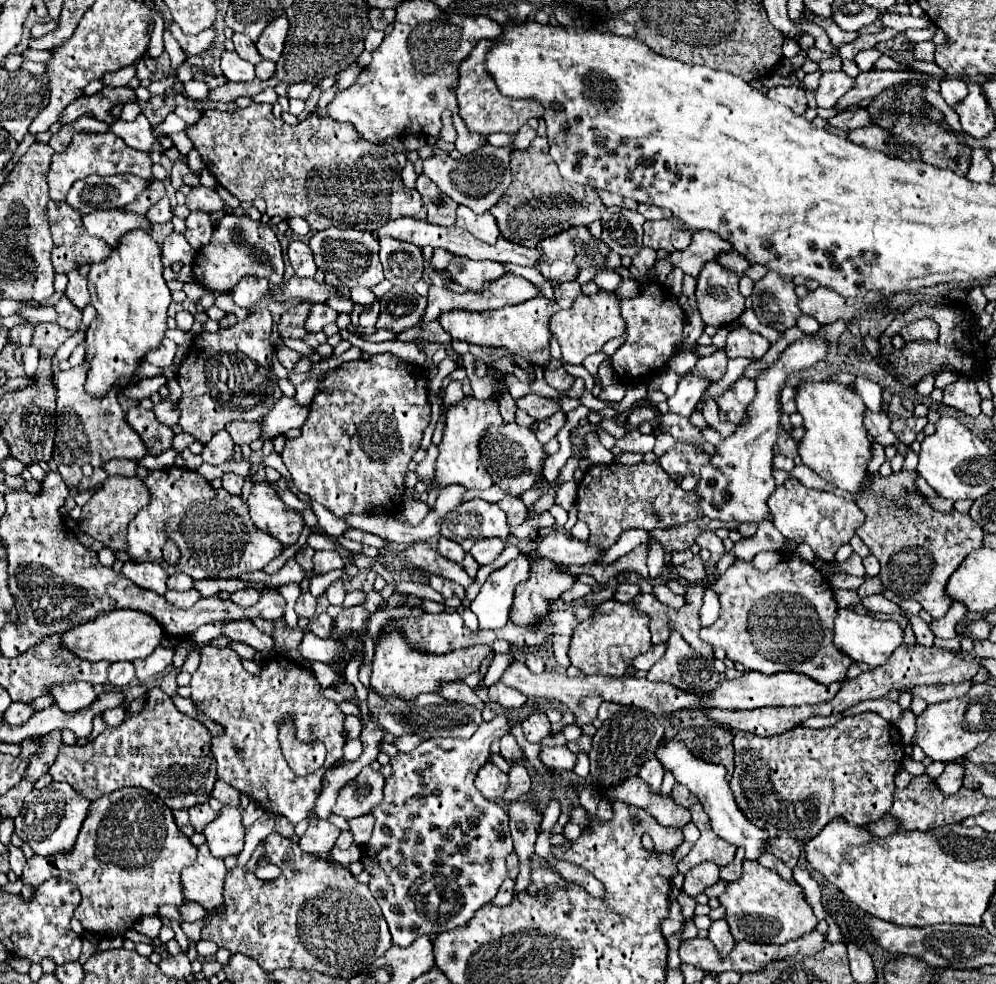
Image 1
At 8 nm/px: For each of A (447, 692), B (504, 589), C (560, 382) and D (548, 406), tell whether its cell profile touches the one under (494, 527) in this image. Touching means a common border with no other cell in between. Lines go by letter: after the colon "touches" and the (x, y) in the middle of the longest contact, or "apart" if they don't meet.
A: apart
B: apart
C: apart
D: apart

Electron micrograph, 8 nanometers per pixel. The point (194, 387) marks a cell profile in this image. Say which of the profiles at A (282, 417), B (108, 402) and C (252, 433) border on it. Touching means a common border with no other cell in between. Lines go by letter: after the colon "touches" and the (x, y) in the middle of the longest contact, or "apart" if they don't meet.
A: touches (272, 407)
B: apart
C: touches (240, 420)

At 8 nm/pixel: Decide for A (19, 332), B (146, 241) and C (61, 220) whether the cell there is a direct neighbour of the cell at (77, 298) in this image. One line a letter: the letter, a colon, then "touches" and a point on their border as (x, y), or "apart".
A: apart
B: touches (88, 285)
C: touches (76, 267)

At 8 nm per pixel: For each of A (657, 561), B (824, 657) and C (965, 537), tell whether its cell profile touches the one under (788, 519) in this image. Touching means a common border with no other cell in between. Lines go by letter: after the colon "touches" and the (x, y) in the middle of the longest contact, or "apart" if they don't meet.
A: apart
B: touches (792, 540)
C: touches (862, 514)

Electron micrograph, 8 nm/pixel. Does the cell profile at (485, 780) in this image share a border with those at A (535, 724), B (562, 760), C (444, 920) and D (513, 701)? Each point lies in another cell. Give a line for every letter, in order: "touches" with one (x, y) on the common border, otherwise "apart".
A: apart
B: apart
C: touches (478, 789)
D: apart

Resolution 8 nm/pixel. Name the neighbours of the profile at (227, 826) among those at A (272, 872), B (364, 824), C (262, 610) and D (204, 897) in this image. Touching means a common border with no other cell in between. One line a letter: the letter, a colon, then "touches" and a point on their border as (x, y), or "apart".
A: apart
B: apart
C: apart
D: touches (212, 853)

